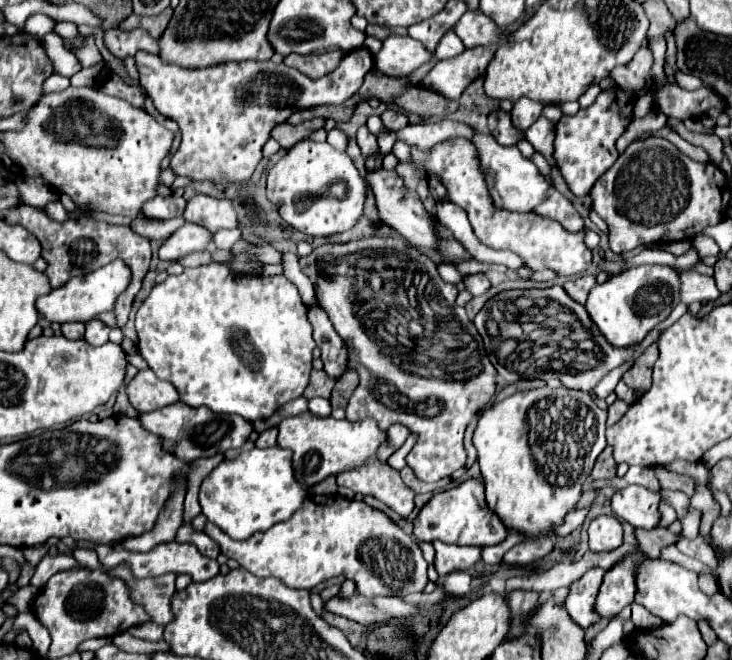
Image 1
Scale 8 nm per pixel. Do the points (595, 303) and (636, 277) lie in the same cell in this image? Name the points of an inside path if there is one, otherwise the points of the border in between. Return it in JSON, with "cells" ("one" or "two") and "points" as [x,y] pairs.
{"cells":"one","points":[[601,306]]}

